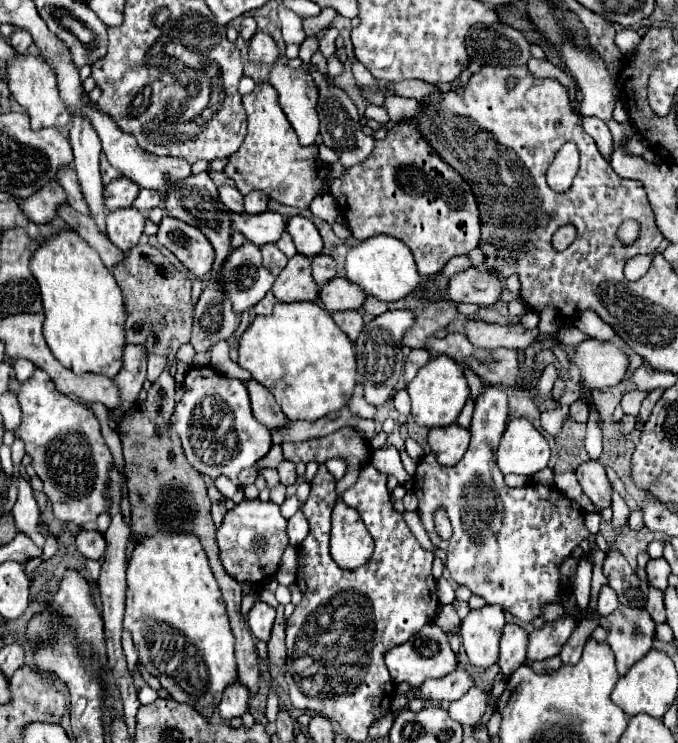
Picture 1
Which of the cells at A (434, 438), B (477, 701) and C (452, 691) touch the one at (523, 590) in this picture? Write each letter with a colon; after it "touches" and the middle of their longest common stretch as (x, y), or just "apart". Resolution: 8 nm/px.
A: touches (459, 460)
B: apart
C: apart

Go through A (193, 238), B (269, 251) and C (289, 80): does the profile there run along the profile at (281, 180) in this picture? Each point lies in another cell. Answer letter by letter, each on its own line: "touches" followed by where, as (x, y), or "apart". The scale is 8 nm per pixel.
A: apart
B: apart
C: touches (287, 118)

